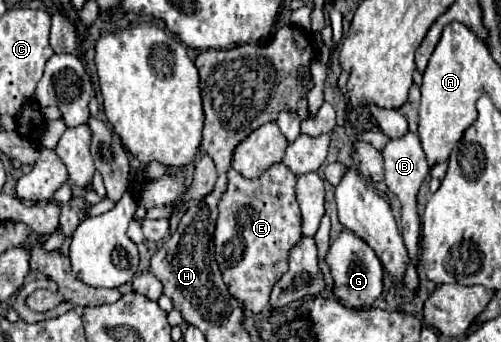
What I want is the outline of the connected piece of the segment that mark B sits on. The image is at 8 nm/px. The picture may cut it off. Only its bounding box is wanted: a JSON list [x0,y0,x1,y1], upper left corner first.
[382,132,430,266]

